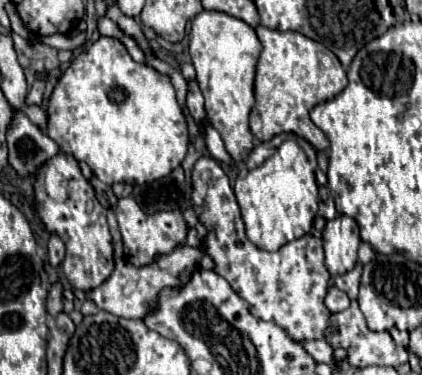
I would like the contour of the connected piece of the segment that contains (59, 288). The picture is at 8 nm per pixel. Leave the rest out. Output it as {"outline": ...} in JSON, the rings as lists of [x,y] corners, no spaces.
{"outline":[[[55,283],[51,289],[49,289],[49,295],[47,295],[47,313],[57,317],[61,311],[63,311],[63,285],[61,283]]]}

